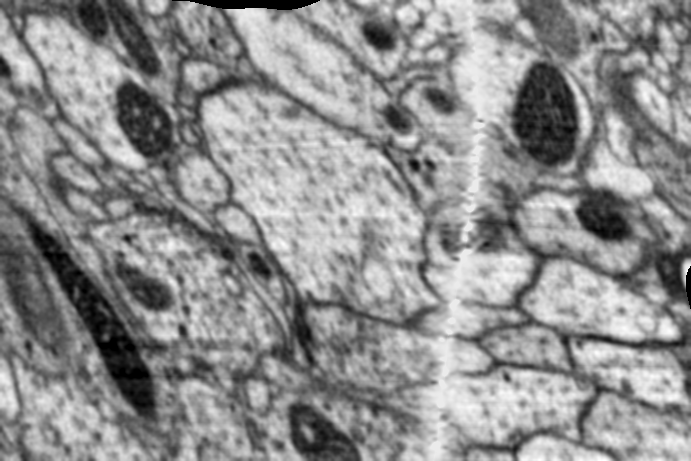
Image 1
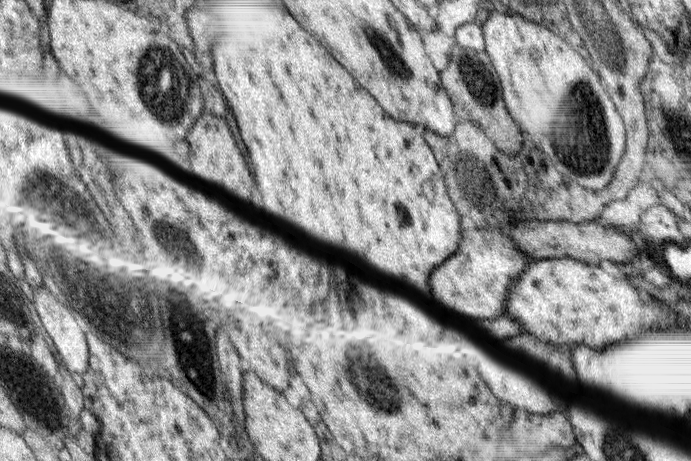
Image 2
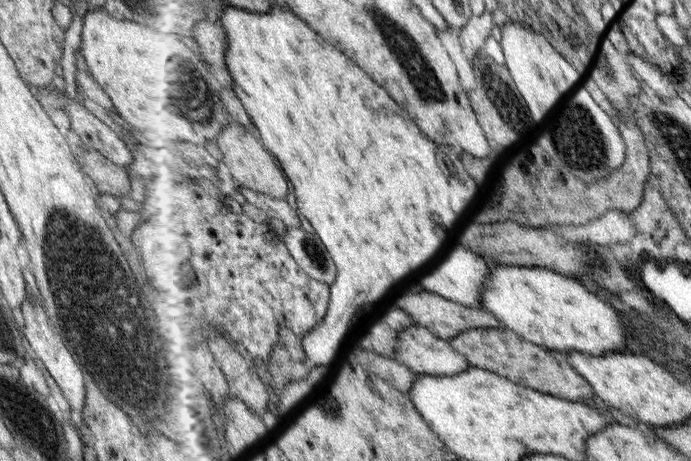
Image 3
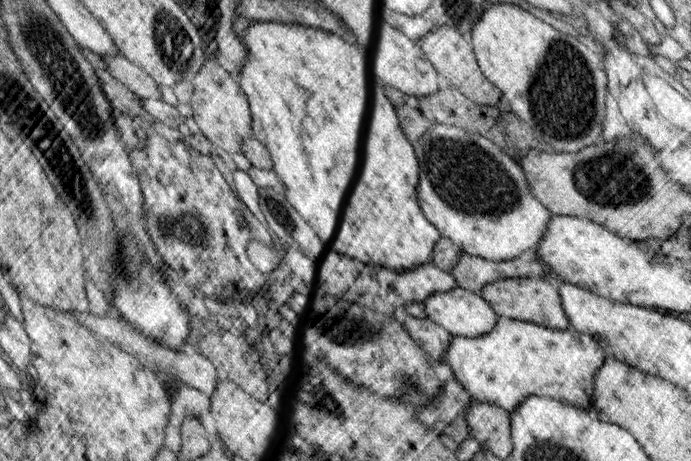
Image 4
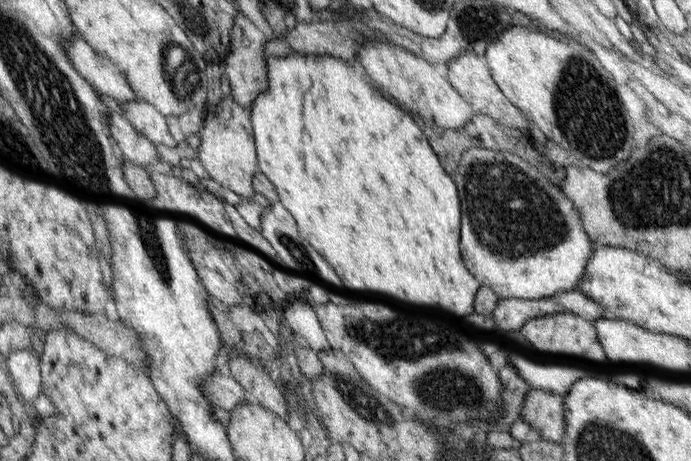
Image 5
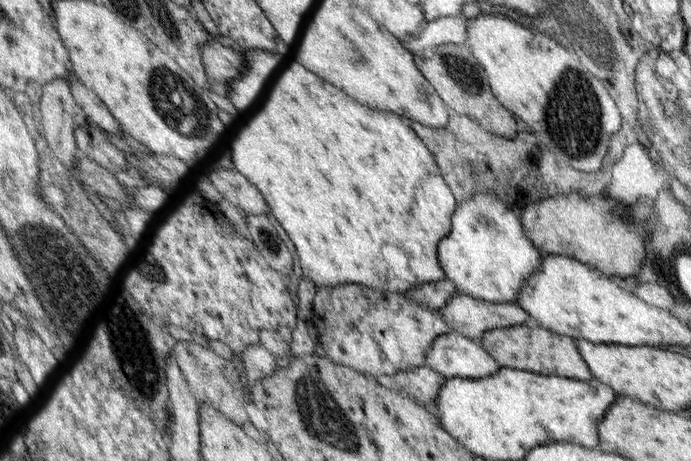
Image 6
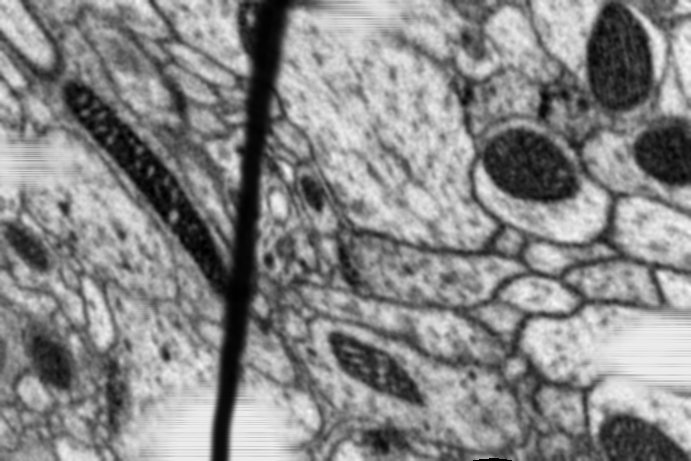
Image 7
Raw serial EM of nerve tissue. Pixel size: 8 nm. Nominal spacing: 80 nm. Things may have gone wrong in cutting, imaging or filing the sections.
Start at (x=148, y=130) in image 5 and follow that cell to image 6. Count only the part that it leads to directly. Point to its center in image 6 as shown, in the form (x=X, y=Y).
(x=99, y=113)

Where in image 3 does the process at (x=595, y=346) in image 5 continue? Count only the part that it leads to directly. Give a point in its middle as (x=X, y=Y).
(x=504, y=353)

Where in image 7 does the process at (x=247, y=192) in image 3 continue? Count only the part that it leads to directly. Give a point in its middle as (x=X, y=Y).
(x=290, y=137)

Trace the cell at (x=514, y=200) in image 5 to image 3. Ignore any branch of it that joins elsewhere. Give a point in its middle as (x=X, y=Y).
(x=454, y=273)

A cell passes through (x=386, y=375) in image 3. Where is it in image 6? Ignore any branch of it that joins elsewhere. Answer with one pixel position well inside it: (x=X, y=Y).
(x=424, y=385)

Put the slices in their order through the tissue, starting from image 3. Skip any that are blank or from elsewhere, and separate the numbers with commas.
3, 2, 6, 1, 7, 4, 5

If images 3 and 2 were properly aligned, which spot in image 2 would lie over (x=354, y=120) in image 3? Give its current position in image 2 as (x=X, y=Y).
(x=327, y=106)

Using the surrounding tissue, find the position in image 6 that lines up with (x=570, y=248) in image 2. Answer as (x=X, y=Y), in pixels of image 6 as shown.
(x=564, y=248)

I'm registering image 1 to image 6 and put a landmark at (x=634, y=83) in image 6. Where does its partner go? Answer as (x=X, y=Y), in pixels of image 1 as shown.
(x=608, y=81)

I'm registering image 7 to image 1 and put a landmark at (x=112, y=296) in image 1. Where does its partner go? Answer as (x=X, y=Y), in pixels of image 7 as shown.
(x=218, y=222)

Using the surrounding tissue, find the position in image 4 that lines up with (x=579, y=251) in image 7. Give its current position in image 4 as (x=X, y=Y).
(x=496, y=273)

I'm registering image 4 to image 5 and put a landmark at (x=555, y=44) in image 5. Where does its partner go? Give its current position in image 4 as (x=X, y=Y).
(x=540, y=25)

